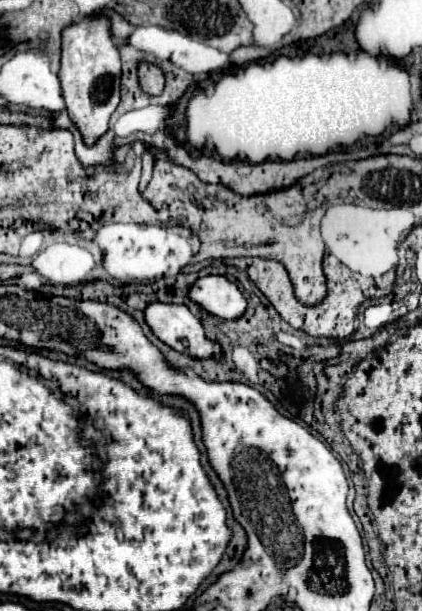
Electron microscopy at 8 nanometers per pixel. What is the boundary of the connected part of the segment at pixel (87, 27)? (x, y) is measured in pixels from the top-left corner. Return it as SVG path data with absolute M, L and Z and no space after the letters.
M87 16L79 24L63 30L61 48L61 92L65 94L65 106L73 124L81 130L87 144L93 144L107 132L107 122L119 104L119 78L121 62L113 44L109 22L105 16Z

